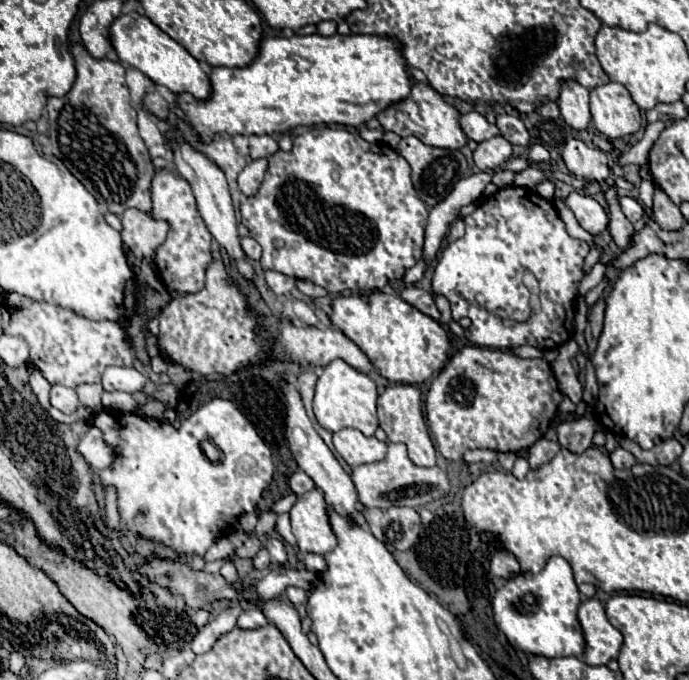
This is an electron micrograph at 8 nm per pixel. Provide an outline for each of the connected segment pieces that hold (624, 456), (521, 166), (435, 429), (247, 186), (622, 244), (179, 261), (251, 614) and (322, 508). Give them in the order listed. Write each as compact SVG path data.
M617 448L615 452L611 452L609 454L609 458L611 458L611 462L613 462L613 466L615 468L631 468L633 464L637 464L637 460L635 460L635 456L631 454L631 452L627 452L627 450L623 450L623 448Z
M512 157L509 161L497 167L494 171L499 172L499 171L504 171L504 170L510 170L516 173L528 168L529 166L530 165L526 159L522 157Z
M465 346L449 360L445 370L433 378L427 394L427 420L437 448L447 460L459 462L467 450L475 448L495 452L521 452L543 438L563 398L565 396L559 390L547 360L523 360L503 350Z
M253 160L251 164L247 164L245 170L237 178L239 192L243 192L245 196L255 196L257 188L261 186L265 168L267 168L267 160Z
M615 188L607 190L605 196L607 196L607 202L611 206L611 212L609 212L609 234L615 240L615 244L621 250L625 250L625 248L629 248L629 236L633 236L633 232L635 232L633 224L621 212L621 208L617 204L617 192L615 192Z
M161 168L155 172L151 214L155 218L169 222L169 234L167 234L163 246L159 246L155 252L155 264L159 268L159 276L161 276L163 284L171 292L181 292L181 294L201 290L203 282L205 282L205 268L213 260L211 258L211 234L209 234L201 214L197 212L189 182L181 176L177 176L171 168Z
M247 608L237 620L237 626L241 630L253 630L253 628L261 628L265 624L267 624L267 618L259 608Z
M311 490L299 498L289 510L291 530L297 538L301 554L325 554L337 546L337 536L329 524L327 502L321 490Z

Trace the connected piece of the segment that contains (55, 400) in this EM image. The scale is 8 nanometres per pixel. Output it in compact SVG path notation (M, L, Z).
M53 386L51 390L51 404L55 408L59 408L63 414L73 414L81 404L77 400L77 394L73 388L67 388L67 386Z

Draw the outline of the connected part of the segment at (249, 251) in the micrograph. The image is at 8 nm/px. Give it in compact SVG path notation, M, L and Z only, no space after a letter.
M241 238L241 248L249 260L259 260L261 258L261 246L253 238Z

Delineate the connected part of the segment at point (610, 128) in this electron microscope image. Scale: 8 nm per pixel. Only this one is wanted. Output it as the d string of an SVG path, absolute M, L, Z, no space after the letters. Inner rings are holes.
M617 82L591 90L593 126L607 138L623 138L641 128L641 112L629 90Z

